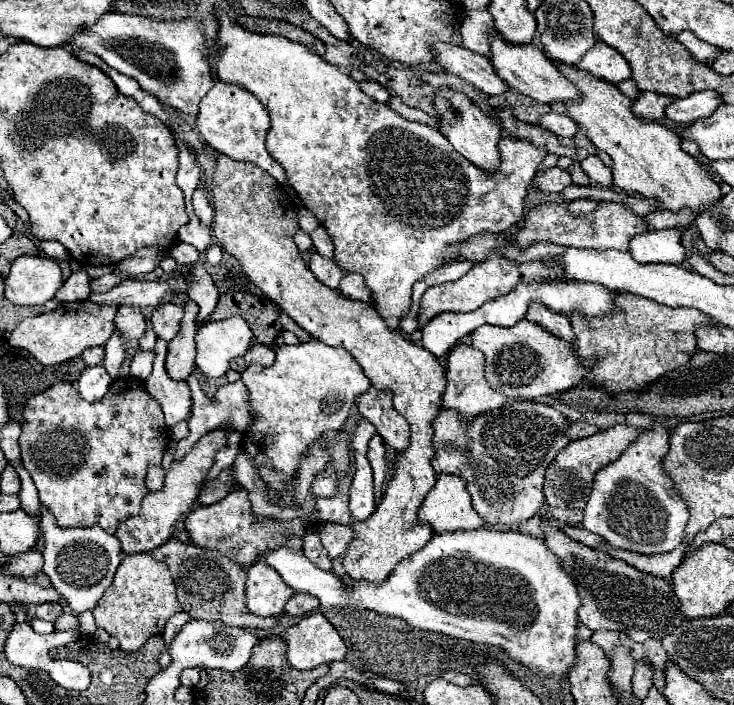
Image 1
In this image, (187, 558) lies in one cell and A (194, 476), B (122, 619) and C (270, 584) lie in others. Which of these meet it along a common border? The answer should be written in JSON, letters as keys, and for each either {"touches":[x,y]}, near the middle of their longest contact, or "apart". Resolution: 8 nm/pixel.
{"A":{"touches":[161,544]},"B":{"touches":[171,577]},"C":{"touches":[245,602]}}

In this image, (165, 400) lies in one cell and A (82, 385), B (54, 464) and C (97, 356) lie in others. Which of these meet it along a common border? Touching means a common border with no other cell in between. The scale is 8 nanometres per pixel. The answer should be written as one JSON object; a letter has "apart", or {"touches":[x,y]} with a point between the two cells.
{"A":"apart","B":{"touches":[157,403]},"C":"apart"}

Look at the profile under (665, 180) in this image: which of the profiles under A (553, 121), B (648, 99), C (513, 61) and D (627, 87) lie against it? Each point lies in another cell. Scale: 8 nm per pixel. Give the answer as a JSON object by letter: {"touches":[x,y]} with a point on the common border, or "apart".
{"A":{"touches":[574,120]},"B":{"touches":[639,118]},"C":{"touches":[574,84]},"D":{"touches":[623,93]}}

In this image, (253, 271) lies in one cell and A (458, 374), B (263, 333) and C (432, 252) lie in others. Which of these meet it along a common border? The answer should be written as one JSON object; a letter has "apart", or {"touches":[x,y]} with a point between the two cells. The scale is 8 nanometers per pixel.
{"A":{"touches":[444,385]},"B":{"touches":[269,299]},"C":{"touches":[383,318]}}

